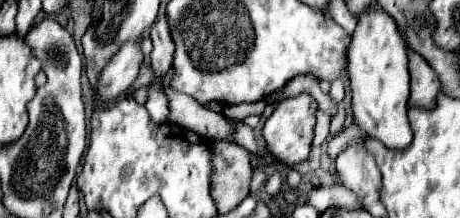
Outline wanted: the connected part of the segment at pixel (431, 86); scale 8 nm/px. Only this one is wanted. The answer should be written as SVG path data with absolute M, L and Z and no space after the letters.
M409 52L409 72L411 72L411 106L415 108L433 108L437 94L441 92L441 82L437 72L427 64L417 52Z

